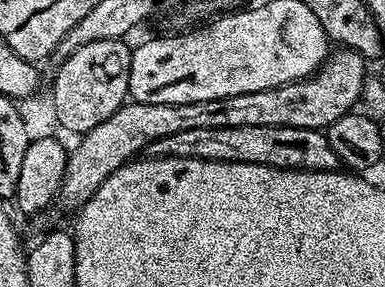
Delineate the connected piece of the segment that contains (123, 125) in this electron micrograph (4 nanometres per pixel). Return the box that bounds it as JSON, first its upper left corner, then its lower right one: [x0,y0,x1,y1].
[56,48,367,213]

